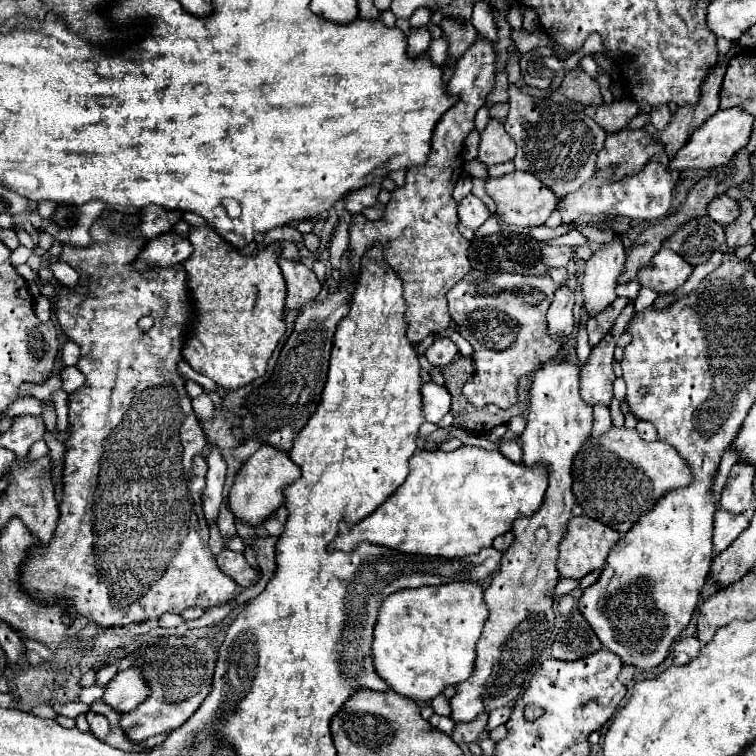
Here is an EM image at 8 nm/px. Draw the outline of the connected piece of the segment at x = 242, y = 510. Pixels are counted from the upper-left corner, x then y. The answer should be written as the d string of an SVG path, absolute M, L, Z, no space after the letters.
M262 445L238 471L230 495L226 497L226 505L232 511L234 519L242 521L248 527L260 527L270 515L276 513L280 505L284 505L284 489L290 487L300 477L300 469L292 463L290 455L278 451L270 445Z

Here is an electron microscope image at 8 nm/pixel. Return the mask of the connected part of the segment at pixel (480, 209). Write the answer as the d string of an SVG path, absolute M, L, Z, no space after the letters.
M470 193L458 203L458 217L466 227L476 231L490 217L490 211L478 197Z

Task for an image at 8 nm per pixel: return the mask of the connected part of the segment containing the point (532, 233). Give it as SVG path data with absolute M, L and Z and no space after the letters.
M545 225L528 228L528 236L538 241L548 241L559 236L562 236L570 231L567 225L560 225L556 228L548 228Z

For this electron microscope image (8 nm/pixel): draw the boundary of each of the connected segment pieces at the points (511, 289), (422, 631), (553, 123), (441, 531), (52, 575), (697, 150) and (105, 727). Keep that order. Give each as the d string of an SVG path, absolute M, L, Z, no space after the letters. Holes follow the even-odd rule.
M470 271L460 283L456 283L448 293L448 309L452 321L460 327L460 335L474 347L472 361L474 361L474 373L472 381L464 385L464 397L474 407L484 405L498 405L498 407L510 407L518 401L518 381L524 375L532 375L542 363L548 359L554 359L562 345L558 341L550 339L546 333L546 311L554 299L554 293L558 291L558 283L554 283L548 275L546 277L526 277L518 273L480 273Z
M448 583L440 587L400 589L384 599L374 627L374 665L378 675L398 693L414 701L428 701L444 687L466 681L474 667L476 641L488 607L476 583Z
M510 83L508 95L510 111L504 119L504 129L518 145L518 153L512 161L514 167L534 173L558 197L576 191L594 175L596 157L604 147L608 133L590 115L584 113L582 105L562 97L558 91L554 91L548 99L534 99L518 85Z
M458 447L452 453L420 451L410 457L410 473L406 481L366 519L348 525L342 521L338 525L338 537L334 539L334 549L354 551L358 543L368 541L374 545L384 545L410 555L430 555L430 557L464 557L478 553L482 547L490 547L494 537L510 531L510 525L520 515L532 515L544 499L546 469L526 467L508 461L500 451L486 451L482 447Z
M105 210L100 219L94 221L94 225L90 227L90 235L92 235L92 245L78 249L72 245L64 245L64 251L60 255L60 261L66 261L68 265L72 265L78 275L80 281L76 285L76 289L62 289L54 301L54 311L58 317L58 323L62 327L62 331L80 345L82 355L80 361L76 363L76 367L84 373L86 383L76 389L74 393L70 393L70 413L68 413L68 421L70 421L70 437L66 441L66 457L64 457L64 471L62 471L62 503L60 503L60 521L56 527L56 533L52 537L52 541L48 545L38 545L38 549L32 551L28 563L24 565L24 573L22 573L22 587L36 599L40 599L42 603L66 603L66 605L74 605L78 615L84 615L92 621L96 621L102 627L122 627L134 621L146 621L150 617L160 617L164 613L176 613L180 615L184 609L188 607L200 607L200 609L210 609L210 607L220 607L226 605L230 601L234 601L238 597L238 585L234 585L234 581L230 581L230 577L226 577L226 573L222 573L216 565L216 557L212 555L210 547L208 547L208 525L202 513L202 489L204 489L204 475L206 475L206 461L202 457L202 447L206 445L204 439L204 431L198 425L198 417L192 411L190 405L190 397L184 389L184 379L180 377L176 363L182 359L182 329L186 329L186 325L192 319L192 307L190 307L190 297L188 297L188 285L186 285L186 271L176 265L172 269L150 269L144 273L138 273L132 267L132 261L136 259L136 255L140 253L140 249L144 247L144 239L136 237L132 241L132 237L126 237L120 229L116 229L120 225L120 221L124 219L124 215L120 215L116 211ZM142 315L150 315L154 319L154 325L148 333L142 333L138 329L138 319Z
M738 107L718 111L690 135L686 145L670 159L668 169L672 169L672 171L698 171L698 169L706 171L706 169L726 165L730 161L730 157L748 143L750 133L752 133L752 123L754 123L754 117Z
M86 713L86 719L90 723L90 733L98 739L106 739L106 735L110 733L110 725L108 725L108 719L104 715L98 715L98 713Z

